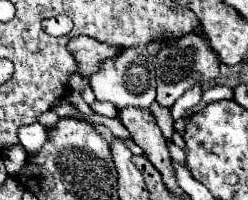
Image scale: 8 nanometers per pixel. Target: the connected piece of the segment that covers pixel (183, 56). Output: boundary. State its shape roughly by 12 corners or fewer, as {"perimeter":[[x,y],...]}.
{"perimeter":[[199,33],[157,53],[157,103],[219,77],[219,55]]}

